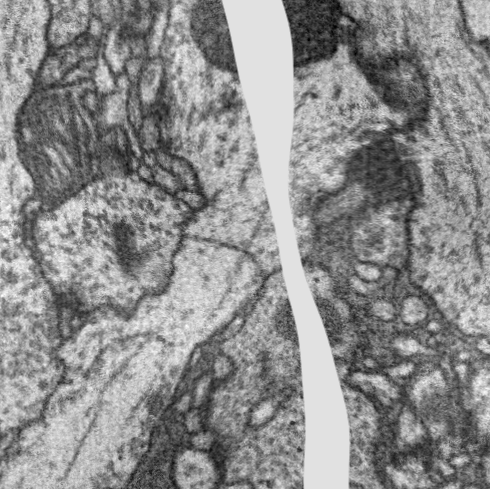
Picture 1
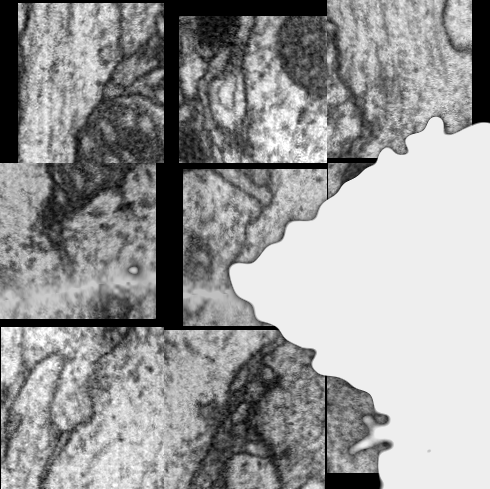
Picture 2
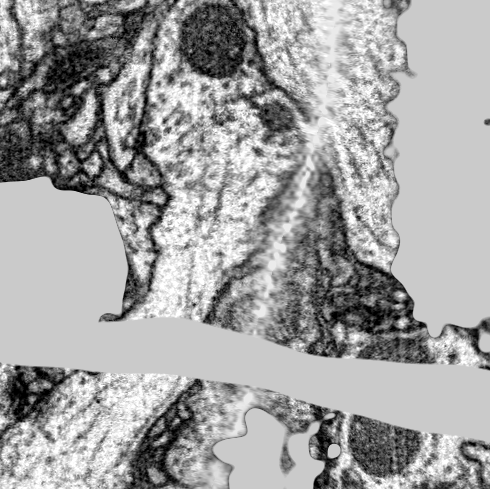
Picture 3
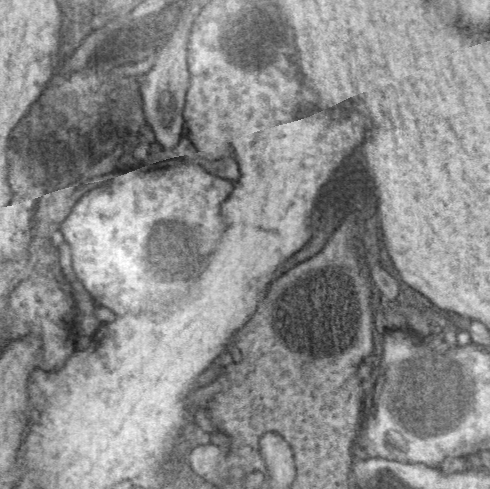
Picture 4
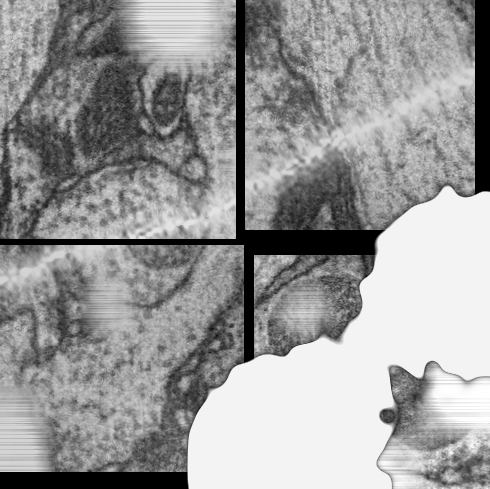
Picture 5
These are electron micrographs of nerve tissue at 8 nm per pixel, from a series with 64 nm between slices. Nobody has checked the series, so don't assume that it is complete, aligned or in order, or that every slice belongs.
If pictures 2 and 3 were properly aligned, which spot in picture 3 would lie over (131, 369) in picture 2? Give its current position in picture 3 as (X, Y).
(45, 431)

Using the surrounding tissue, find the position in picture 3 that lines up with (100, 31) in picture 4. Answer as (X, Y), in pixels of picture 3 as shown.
(62, 46)

